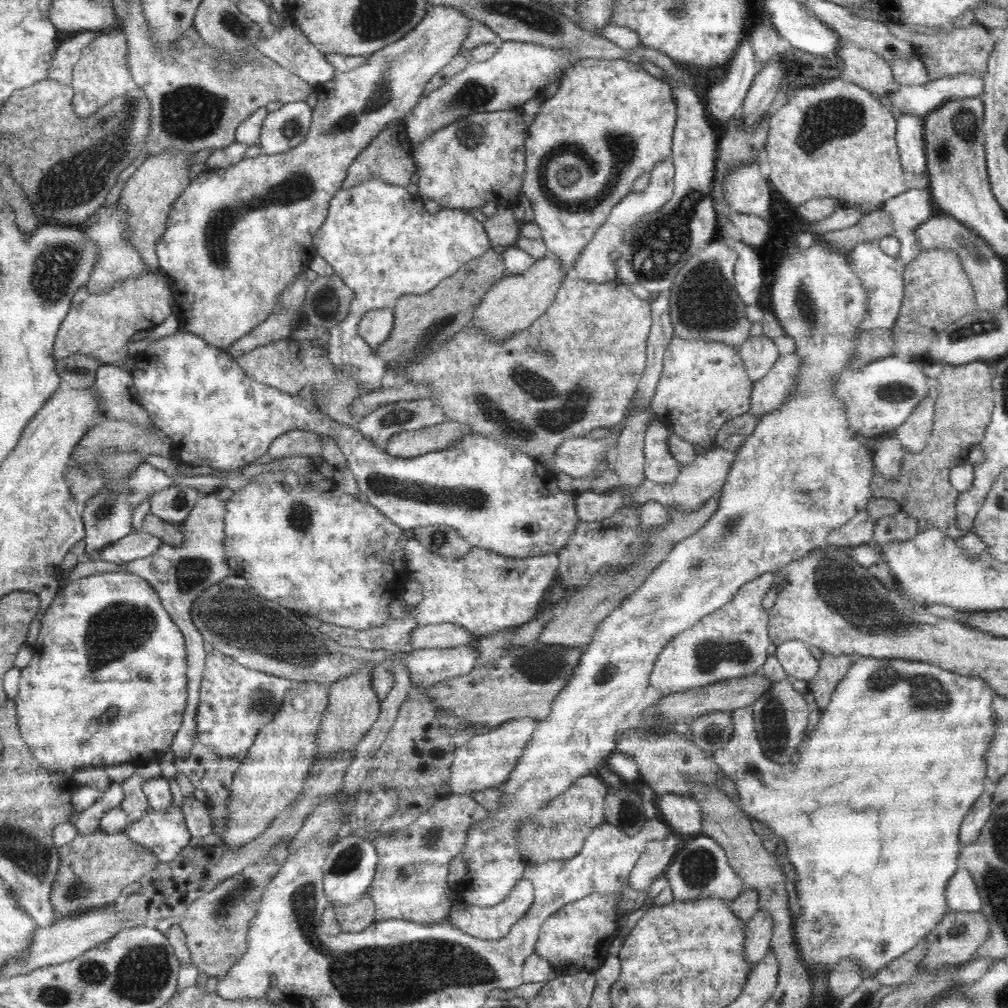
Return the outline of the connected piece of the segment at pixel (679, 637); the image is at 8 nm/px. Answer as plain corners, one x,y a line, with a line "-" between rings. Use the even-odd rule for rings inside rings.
772,571
746,582
728,604
704,616
692,628
676,634
656,658
649,686
666,695
761,672
771,643
768,610
762,607
762,600
774,585
774,578
776,573

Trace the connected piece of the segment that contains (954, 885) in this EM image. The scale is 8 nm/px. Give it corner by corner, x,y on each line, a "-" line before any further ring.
958,862
956,872
946,886
946,900
950,912
979,912
981,898
970,871

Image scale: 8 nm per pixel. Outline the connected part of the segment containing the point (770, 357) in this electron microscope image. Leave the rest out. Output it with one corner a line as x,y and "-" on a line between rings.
766,334
750,336
744,345
740,346
739,355
744,361
746,374
756,382
768,374
778,358
778,348

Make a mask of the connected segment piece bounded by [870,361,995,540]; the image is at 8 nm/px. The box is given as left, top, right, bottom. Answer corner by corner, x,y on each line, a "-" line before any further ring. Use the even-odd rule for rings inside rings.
983,361
968,364
943,364
937,380
937,395
934,424
930,442
922,452
904,452
902,474
896,480
884,478
874,466
872,476
872,496
887,498
897,502
902,511
917,519
917,532
930,528
941,530
946,536
959,540
960,529
955,525
957,519
956,501
959,492
949,479
949,472
967,460
974,444
984,438
991,421
995,399
993,396
993,375
991,368

